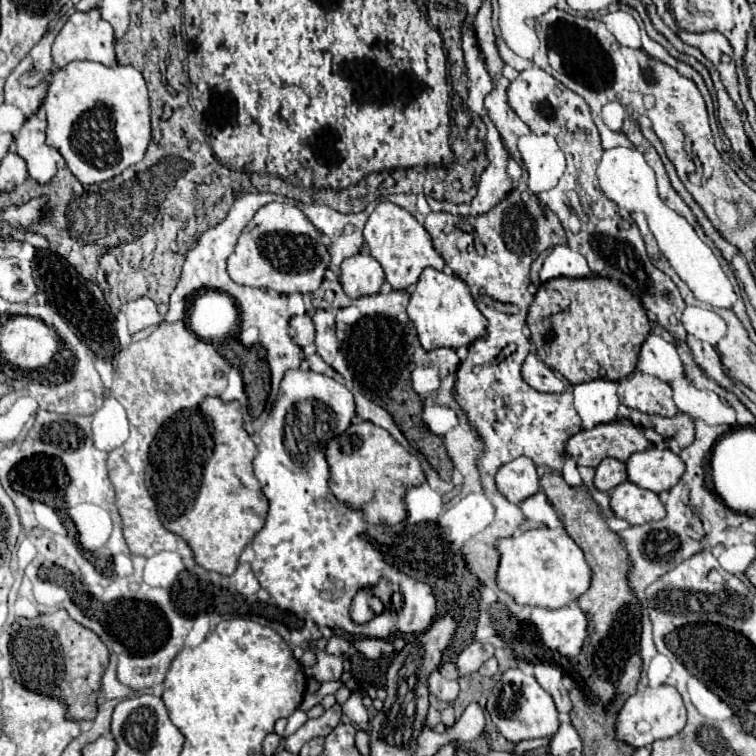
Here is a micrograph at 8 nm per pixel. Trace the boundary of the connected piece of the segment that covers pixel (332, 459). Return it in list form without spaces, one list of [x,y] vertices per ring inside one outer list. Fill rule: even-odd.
[[[356,422],[344,434],[332,438],[326,446],[326,460],[330,464],[332,494],[354,508],[362,508],[370,524],[396,526],[406,520],[404,494],[426,482],[418,456],[398,444],[388,430],[372,422]]]

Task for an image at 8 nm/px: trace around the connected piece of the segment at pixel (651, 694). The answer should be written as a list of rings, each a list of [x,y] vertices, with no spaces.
[[[642,686],[634,696],[630,696],[620,710],[618,722],[616,722],[616,738],[624,740],[626,744],[634,748],[648,746],[656,740],[672,738],[686,726],[686,706],[680,696],[680,692],[674,686]]]

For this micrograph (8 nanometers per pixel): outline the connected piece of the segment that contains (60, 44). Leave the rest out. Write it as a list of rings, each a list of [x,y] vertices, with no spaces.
[[[74,12],[52,44],[52,58],[58,68],[74,60],[116,66],[114,30],[102,18],[94,22],[86,12]]]

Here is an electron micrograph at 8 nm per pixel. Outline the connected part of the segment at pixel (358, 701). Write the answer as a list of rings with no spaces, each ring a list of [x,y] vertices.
[[[360,690],[352,692],[352,696],[348,698],[348,702],[342,704],[342,712],[344,712],[352,722],[360,724],[362,730],[368,728],[368,712],[366,712],[366,708],[362,706],[362,692],[360,692]]]

